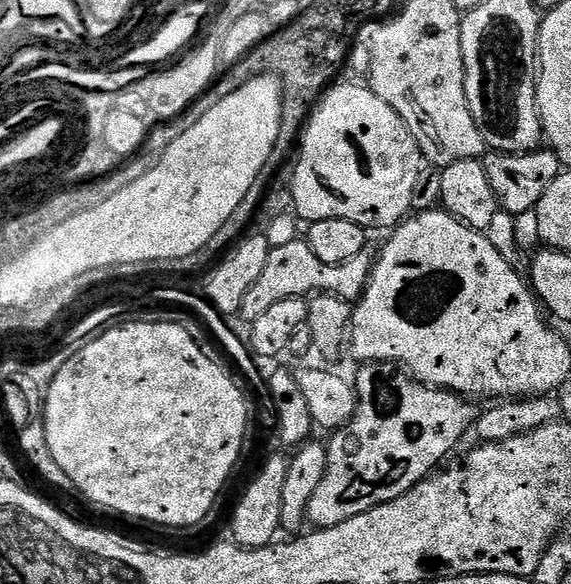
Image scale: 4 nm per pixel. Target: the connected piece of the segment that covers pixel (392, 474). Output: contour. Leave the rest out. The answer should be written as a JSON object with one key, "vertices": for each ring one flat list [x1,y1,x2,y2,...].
{"vertices":[[368,363,357,369,358,379,353,380,354,392,358,394,356,413,345,429,335,430,331,434,334,436,328,439,326,475,320,485,316,485,316,493,312,493,306,510,307,520,318,529,335,527,408,493,443,462,441,459,476,423,476,410,467,396,444,391,440,387,427,387,393,363]]}

